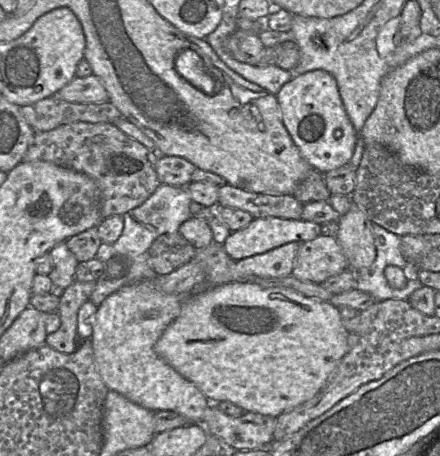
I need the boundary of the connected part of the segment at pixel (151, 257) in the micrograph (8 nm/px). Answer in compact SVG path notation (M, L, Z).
M178 231L157 237L148 249L148 265L156 276L169 274L194 258L197 249Z

